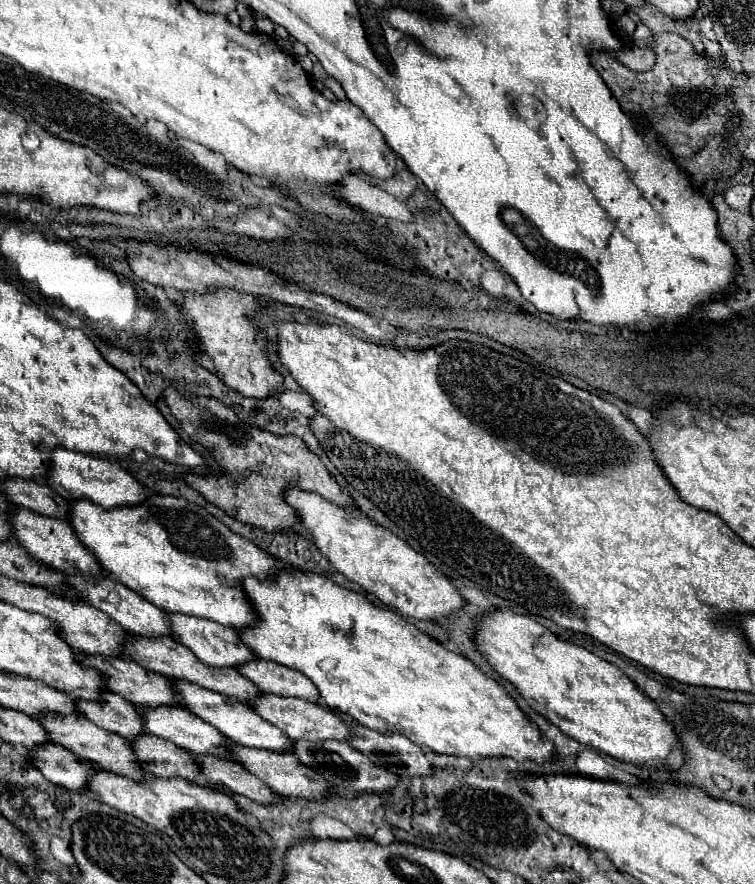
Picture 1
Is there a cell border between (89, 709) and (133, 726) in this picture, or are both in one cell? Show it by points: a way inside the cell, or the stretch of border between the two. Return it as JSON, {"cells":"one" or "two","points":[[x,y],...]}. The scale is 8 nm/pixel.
{"cells":"one","points":[[108,716]]}

